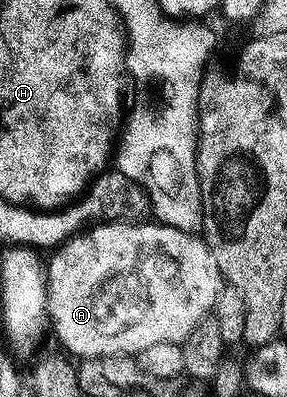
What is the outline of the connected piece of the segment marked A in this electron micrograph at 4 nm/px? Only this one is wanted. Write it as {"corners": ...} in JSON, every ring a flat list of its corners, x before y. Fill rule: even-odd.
{"corners":[[118,220,115,222,102,221,101,226,90,225,84,232,77,232,68,239,69,242,62,250,52,251,53,259,47,262,47,281,49,284,49,322,51,330,57,333,57,338,70,350,70,355,77,354,78,359,102,358,112,354,127,354,135,356,143,352,143,348,151,348,151,344,163,344,164,342,182,343,190,332,203,319,210,317,213,305,217,302,223,289,223,279,219,268,215,264,215,256,209,251,204,237,196,233,171,228,160,224,153,226,132,226,129,220]]}

